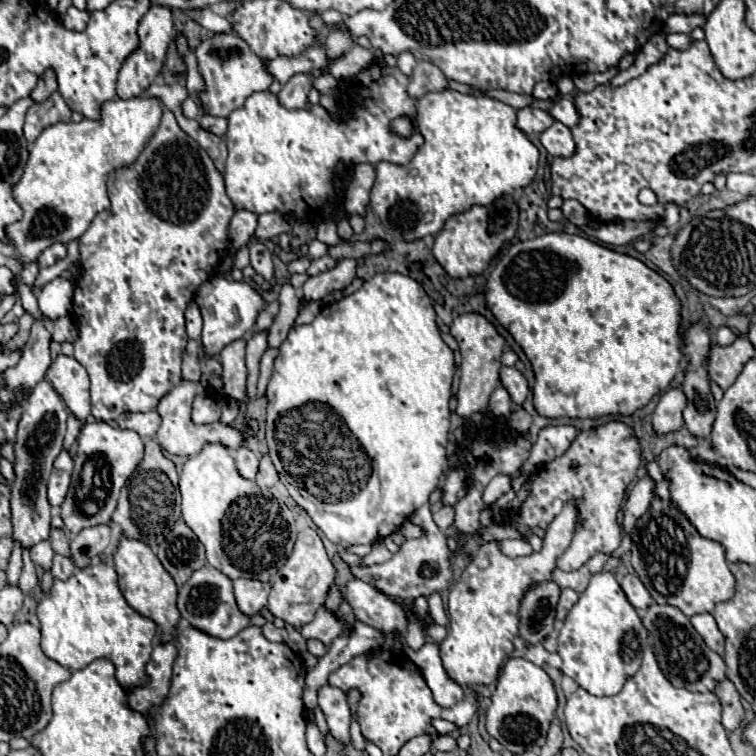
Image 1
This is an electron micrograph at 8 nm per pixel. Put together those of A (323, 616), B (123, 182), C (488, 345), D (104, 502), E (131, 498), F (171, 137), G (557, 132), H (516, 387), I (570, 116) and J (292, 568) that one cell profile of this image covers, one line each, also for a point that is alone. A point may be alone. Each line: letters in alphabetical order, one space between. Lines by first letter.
A
B F
C
D
E
G
H
I
J

